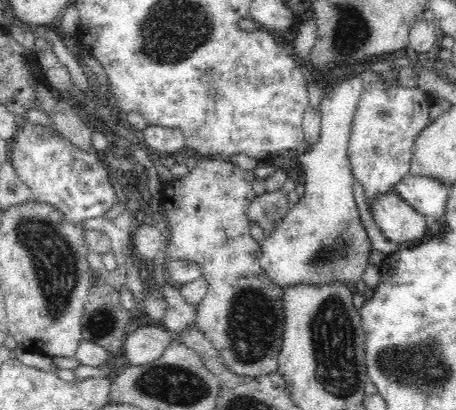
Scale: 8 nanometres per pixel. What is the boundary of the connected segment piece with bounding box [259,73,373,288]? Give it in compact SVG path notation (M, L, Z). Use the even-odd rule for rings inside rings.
M360 73L348 75L345 78L326 82L323 89L324 99L320 104L321 129L319 140L308 151L299 156L299 161L305 173L305 193L299 197L298 202L292 205L276 224L274 232L261 242L261 262L264 272L278 286L286 288L292 284L308 284L320 286L328 282L341 282L350 286L362 278L368 256L372 252L372 244L368 234L360 221L360 212L354 201L354 175L353 168L348 160L348 140L352 128L353 116L359 106L363 93L363 78Z

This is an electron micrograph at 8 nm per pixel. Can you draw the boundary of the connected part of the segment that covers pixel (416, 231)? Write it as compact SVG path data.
M394 190L378 195L369 210L384 236L400 247L423 240L426 227L431 228L426 217L416 212Z

